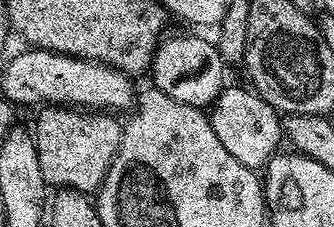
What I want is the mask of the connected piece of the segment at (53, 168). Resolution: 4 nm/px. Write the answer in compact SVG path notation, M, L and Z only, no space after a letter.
M44 107L37 113L34 136L45 182L60 189L95 194L120 146L124 134L121 118L108 111L85 111L79 107Z

